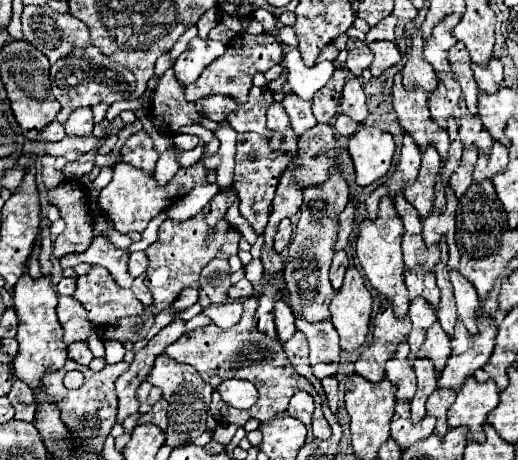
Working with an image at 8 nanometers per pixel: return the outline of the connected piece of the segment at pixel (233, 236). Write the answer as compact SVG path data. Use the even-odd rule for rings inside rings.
M198 213L196 217L192 219L186 219L186 221L172 221L172 219L166 219L160 229L158 229L158 239L156 243L152 243L148 249L146 249L146 255L148 255L148 271L146 271L146 277L150 277L150 293L154 297L154 305L162 311L166 309L182 289L186 287L198 287L198 277L200 277L200 271L202 267L214 259L214 257L220 257L220 259L228 259L232 255L238 253L238 243L240 243L240 231L236 231L232 225L228 225L226 219L222 219L218 225L216 225L216 239L212 243L204 243L204 237L206 237L206 221L204 221L204 213Z

